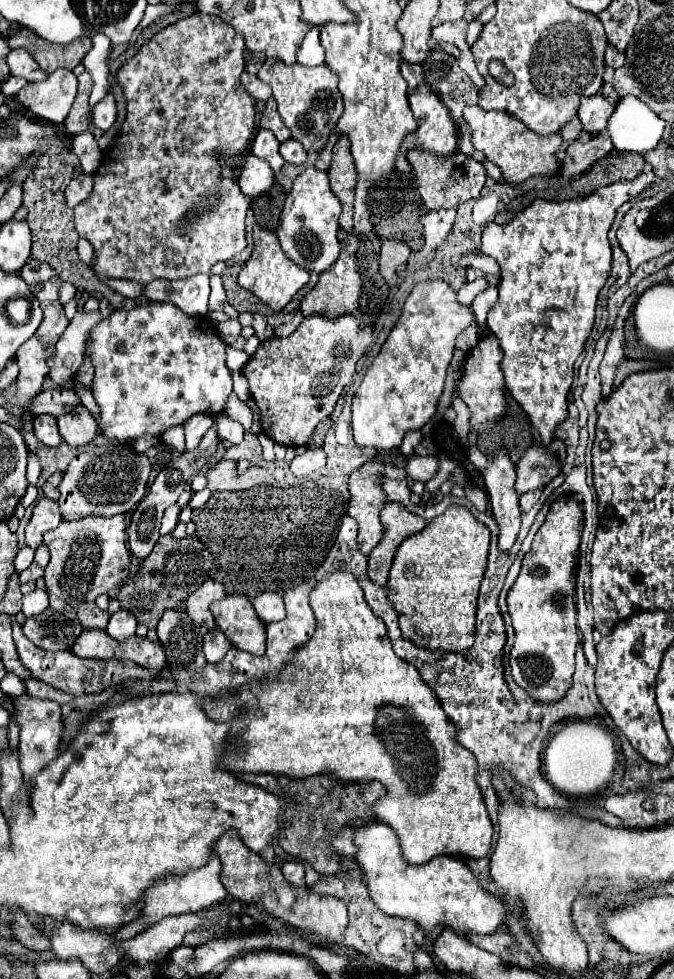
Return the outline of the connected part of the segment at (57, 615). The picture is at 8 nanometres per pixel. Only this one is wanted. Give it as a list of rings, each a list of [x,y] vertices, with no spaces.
[[[71,606],[63,612],[45,612],[41,616],[27,618],[23,624],[25,638],[43,650],[71,650],[81,632],[83,626]]]

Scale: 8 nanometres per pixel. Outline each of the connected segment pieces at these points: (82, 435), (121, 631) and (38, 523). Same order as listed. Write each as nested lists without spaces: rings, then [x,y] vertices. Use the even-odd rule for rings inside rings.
[[[77,404],[69,414],[59,416],[57,424],[59,424],[61,438],[69,446],[89,444],[97,436],[97,422],[83,404]]]
[[[119,610],[115,614],[111,614],[109,618],[109,624],[107,624],[107,632],[115,638],[115,640],[125,640],[129,636],[135,634],[135,626],[137,626],[137,620],[131,612],[125,612],[125,610]]]
[[[41,498],[35,508],[33,516],[25,528],[25,542],[31,548],[37,548],[43,542],[43,534],[57,528],[61,524],[61,514],[59,514],[59,504],[49,498]]]

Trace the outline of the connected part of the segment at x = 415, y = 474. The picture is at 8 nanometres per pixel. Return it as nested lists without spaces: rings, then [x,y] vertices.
[[[409,456],[407,462],[405,462],[405,470],[407,470],[407,476],[411,476],[413,480],[421,480],[421,482],[427,482],[433,478],[433,474],[437,472],[437,458],[433,456]]]

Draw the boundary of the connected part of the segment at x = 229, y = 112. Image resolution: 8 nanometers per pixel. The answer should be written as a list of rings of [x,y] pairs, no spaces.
[[[193,14],[189,18],[183,18],[183,20],[167,26],[159,34],[155,34],[155,38],[151,38],[147,44],[143,44],[141,50],[119,70],[117,80],[127,98],[127,118],[123,122],[123,128],[121,128],[121,134],[117,138],[115,146],[105,150],[99,170],[93,174],[95,186],[93,186],[91,196],[83,204],[75,206],[75,228],[77,228],[79,236],[83,236],[91,242],[91,246],[95,250],[93,270],[99,276],[137,280],[141,284],[157,280],[157,278],[165,278],[165,280],[189,278],[193,274],[209,272],[209,268],[213,264],[225,262],[245,250],[245,246],[247,246],[245,214],[247,214],[247,208],[251,206],[251,198],[239,190],[237,174],[233,172],[233,166],[231,166],[231,158],[243,154],[251,146],[251,140],[255,134],[255,100],[243,90],[243,86],[239,82],[239,76],[245,70],[243,50],[245,50],[243,36],[237,34],[229,24],[219,20],[219,16]]]

